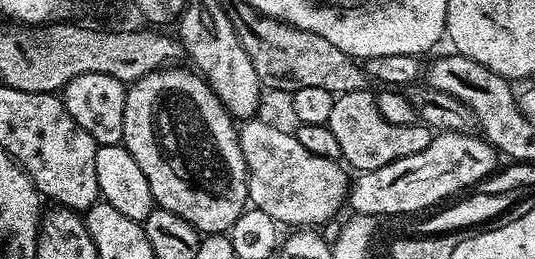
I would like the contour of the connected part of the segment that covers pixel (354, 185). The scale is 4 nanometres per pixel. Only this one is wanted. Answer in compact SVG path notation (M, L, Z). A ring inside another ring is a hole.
M438 132L431 135L428 146L424 146L420 154L408 154L408 158L380 166L380 170L355 175L349 189L349 207L354 207L353 211L360 215L377 218L402 216L405 212L422 212L433 204L441 205L473 189L495 171L494 156L496 157L495 148L486 143L481 135Z

